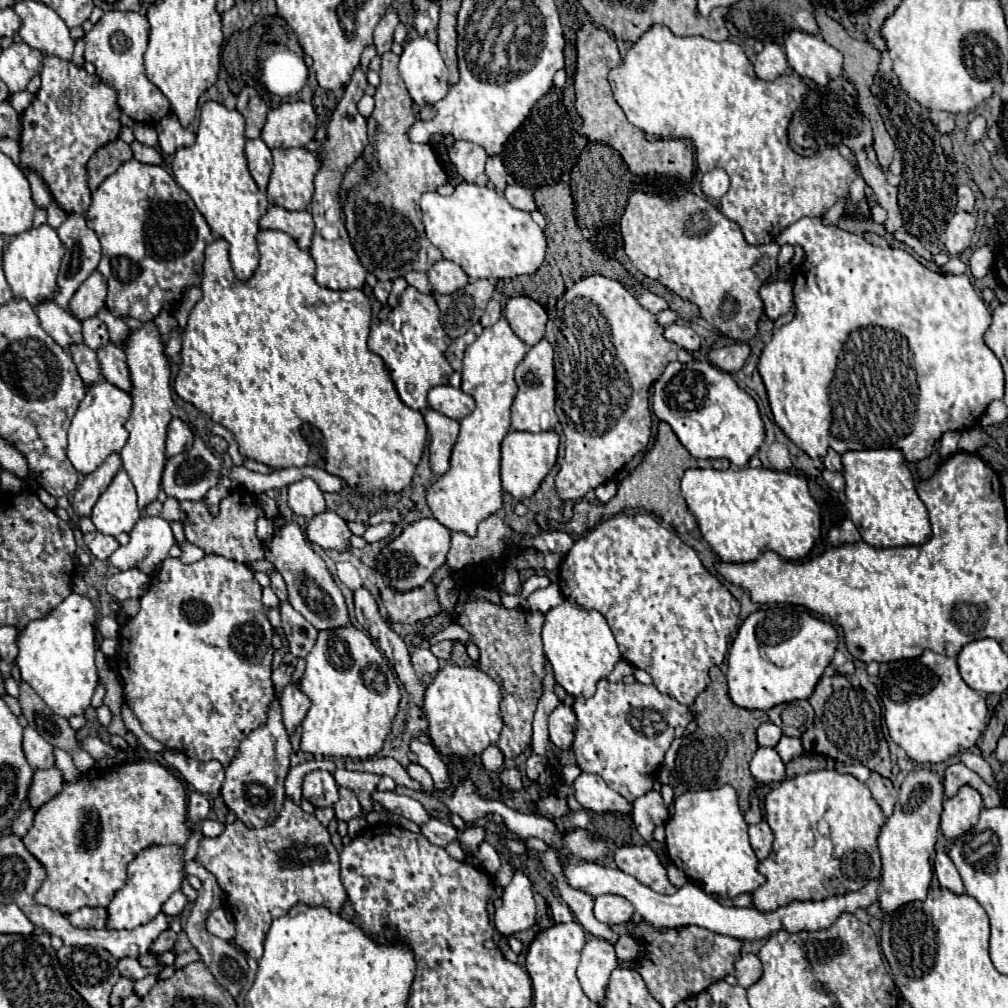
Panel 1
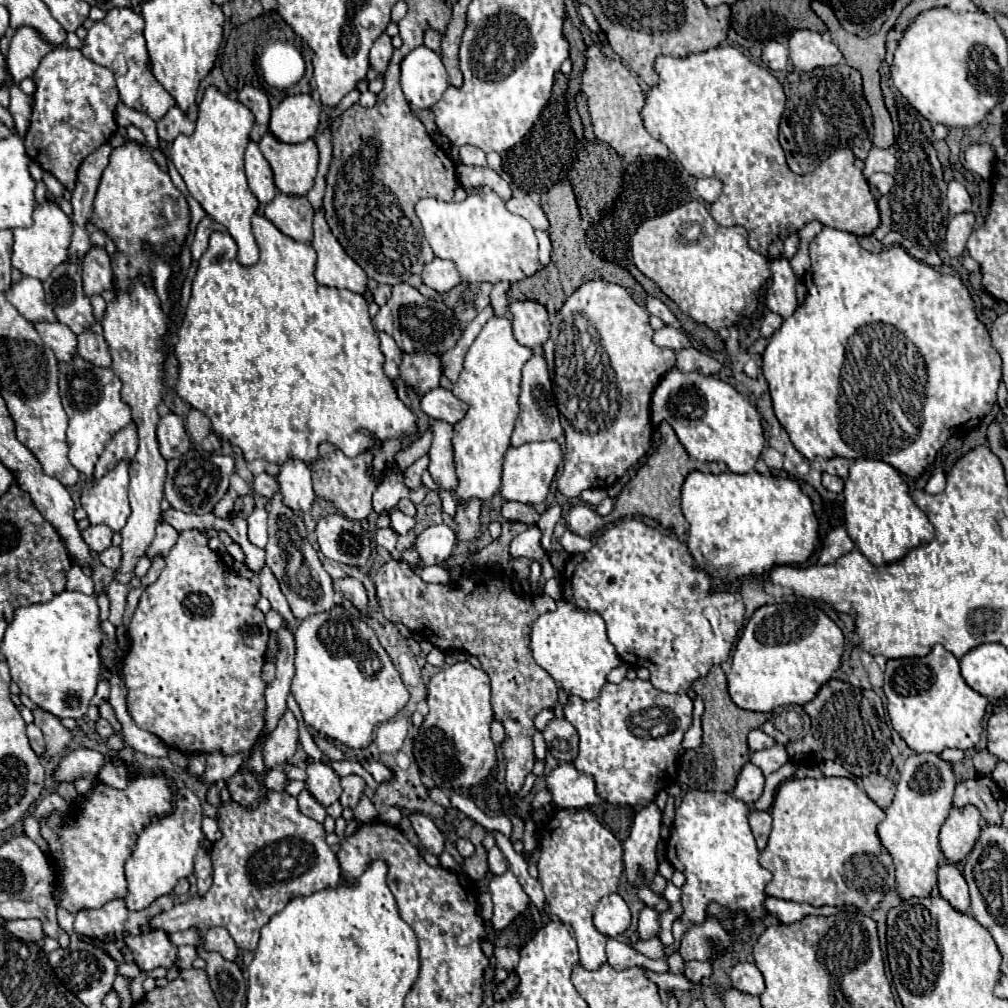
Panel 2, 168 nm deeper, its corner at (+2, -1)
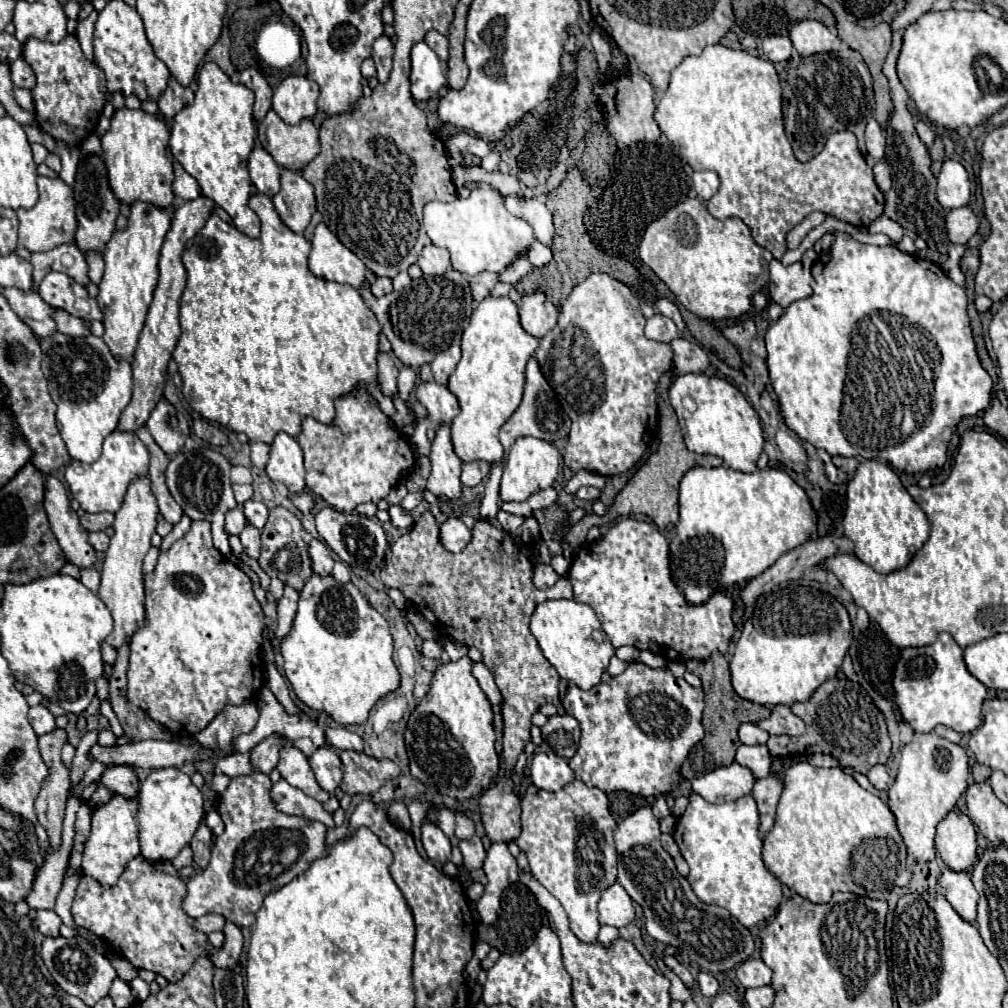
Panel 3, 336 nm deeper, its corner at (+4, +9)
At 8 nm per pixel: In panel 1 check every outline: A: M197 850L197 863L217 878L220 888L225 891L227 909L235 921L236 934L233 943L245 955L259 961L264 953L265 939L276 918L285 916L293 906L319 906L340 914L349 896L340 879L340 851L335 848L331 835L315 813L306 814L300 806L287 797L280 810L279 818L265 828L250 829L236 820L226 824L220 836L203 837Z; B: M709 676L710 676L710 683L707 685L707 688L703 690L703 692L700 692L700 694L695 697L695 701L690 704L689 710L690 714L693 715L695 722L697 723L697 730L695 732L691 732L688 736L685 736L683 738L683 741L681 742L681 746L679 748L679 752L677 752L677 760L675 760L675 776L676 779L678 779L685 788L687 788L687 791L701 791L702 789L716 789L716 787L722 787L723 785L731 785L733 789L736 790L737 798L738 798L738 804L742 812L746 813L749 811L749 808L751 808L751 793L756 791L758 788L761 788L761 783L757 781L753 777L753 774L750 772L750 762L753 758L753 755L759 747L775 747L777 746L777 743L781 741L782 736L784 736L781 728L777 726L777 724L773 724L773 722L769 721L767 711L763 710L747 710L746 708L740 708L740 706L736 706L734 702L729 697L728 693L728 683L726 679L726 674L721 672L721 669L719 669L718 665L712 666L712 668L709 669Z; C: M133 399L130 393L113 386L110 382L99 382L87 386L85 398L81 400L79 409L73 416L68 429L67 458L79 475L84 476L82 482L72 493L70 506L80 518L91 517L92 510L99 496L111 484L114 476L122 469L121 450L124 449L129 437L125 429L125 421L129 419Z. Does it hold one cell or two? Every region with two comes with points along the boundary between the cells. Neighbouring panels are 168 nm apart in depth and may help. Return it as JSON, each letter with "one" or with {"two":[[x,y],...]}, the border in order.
{"A":"one","B":{"two":[[768,721],[765,721],[755,732],[756,741],[759,746]]},"C":{"two":[[119,453],[111,453],[101,465],[84,476]]}}

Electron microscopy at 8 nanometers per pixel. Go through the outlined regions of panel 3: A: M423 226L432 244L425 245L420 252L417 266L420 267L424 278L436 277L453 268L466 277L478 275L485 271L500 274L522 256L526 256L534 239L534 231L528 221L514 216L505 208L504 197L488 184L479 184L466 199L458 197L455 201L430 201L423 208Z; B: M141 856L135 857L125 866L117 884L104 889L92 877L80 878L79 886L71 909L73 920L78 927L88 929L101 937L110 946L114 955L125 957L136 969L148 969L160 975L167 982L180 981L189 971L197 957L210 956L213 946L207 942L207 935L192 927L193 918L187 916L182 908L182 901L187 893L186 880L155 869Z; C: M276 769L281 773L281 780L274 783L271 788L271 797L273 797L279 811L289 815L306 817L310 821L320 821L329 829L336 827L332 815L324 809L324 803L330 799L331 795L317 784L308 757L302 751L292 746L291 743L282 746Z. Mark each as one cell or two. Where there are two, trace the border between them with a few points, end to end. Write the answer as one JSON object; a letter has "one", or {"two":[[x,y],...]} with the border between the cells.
{"A":{"two":[[432,244],[443,247],[448,252],[452,267]]},"B":"one","C":{"two":[[281,778],[284,778],[290,784],[300,788],[323,804]]}}

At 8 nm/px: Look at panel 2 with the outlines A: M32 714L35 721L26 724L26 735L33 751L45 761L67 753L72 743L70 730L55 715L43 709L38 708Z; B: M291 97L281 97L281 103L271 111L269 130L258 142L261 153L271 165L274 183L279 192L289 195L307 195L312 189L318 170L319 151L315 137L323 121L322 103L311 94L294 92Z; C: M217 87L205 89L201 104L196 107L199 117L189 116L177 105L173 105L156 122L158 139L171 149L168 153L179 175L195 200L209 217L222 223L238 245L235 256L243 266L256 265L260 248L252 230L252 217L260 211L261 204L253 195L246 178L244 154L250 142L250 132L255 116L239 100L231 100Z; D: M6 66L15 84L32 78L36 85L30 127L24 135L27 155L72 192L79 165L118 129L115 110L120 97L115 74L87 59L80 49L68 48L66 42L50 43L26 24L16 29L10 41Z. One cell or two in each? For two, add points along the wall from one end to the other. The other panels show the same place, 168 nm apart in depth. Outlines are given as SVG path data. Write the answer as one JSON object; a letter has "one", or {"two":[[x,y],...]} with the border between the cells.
{"A":{"two":[[34,722],[42,733],[44,740],[44,750],[39,755]]},"B":{"two":[[268,130],[284,142],[301,142],[307,138],[314,138]]},"C":{"two":[[194,118],[195,124],[192,132],[190,134],[180,133],[167,145]]},"D":{"two":[[66,47],[57,46],[52,49],[38,63],[32,73],[32,77]]}}

